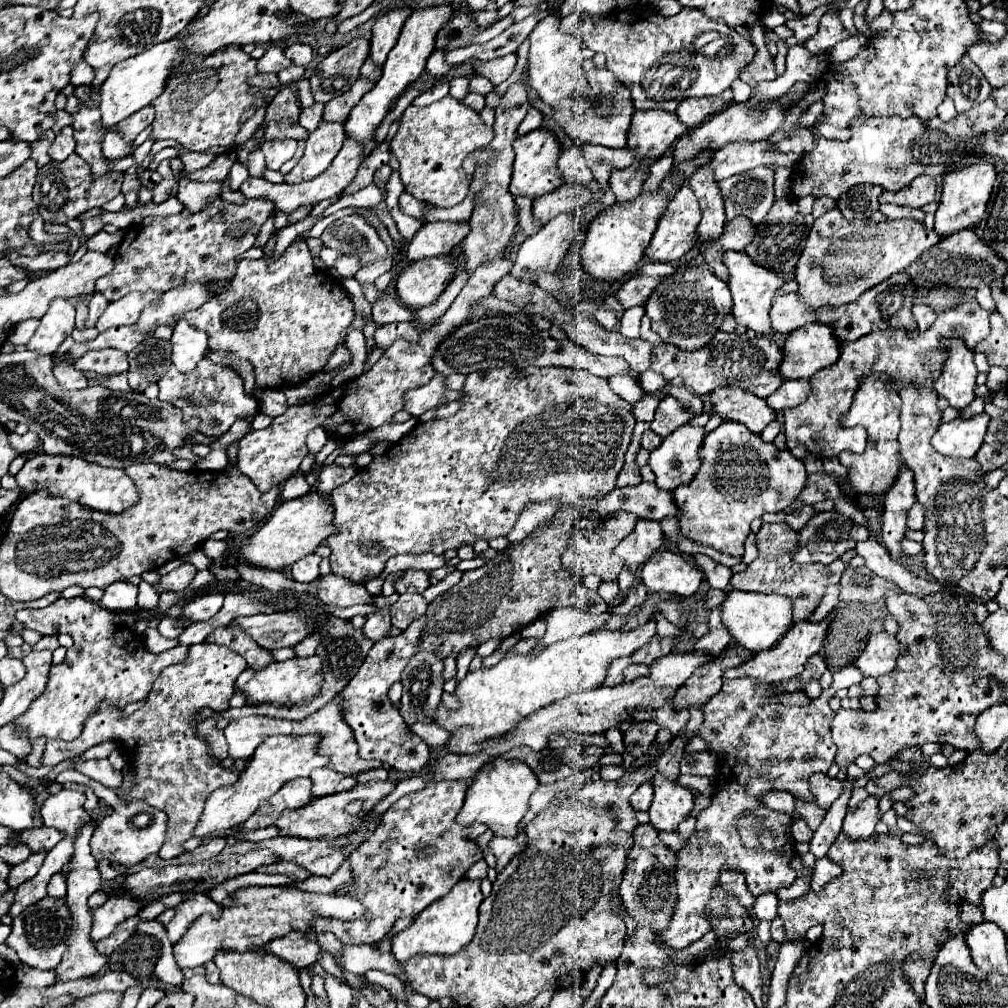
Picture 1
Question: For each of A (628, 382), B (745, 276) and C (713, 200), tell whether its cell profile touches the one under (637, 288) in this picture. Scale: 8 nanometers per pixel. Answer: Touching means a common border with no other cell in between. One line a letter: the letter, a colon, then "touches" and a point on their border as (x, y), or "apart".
A: apart
B: apart
C: apart

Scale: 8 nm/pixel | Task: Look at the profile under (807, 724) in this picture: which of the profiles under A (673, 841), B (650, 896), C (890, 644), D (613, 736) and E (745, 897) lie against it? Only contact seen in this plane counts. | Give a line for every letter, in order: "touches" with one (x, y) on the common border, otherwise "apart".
A: touches (690, 837)
B: touches (676, 892)
C: touches (858, 669)
D: apart
E: touches (744, 879)

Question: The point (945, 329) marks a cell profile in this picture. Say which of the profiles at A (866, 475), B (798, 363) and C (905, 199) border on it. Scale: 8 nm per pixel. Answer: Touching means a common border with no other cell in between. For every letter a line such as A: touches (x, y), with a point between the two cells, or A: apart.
A: touches (859, 424)
B: touches (831, 364)
C: apart

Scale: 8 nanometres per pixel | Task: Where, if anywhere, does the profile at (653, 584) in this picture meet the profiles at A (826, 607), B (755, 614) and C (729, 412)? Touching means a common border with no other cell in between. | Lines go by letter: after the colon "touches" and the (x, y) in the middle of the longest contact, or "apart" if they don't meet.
A: apart
B: apart
C: apart

